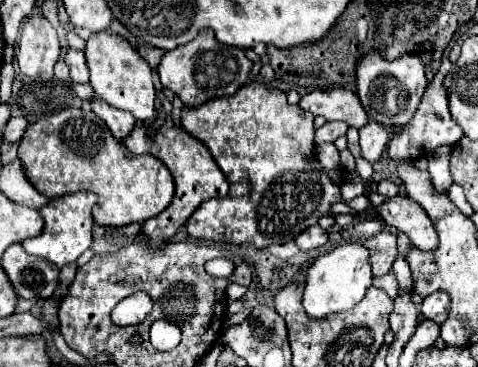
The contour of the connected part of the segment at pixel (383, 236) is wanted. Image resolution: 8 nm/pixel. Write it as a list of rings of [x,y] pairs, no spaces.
[[[379,232],[363,242],[363,246],[371,252],[369,264],[373,268],[373,276],[383,276],[391,270],[397,258],[397,238],[391,232]]]

